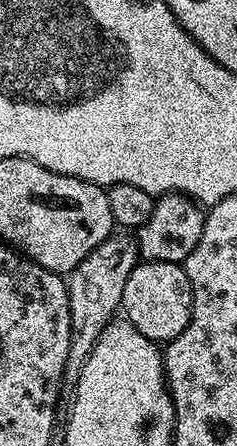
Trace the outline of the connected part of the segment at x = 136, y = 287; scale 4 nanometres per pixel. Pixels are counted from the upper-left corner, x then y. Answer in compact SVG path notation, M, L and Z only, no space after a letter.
M140 260L129 273L122 292L121 309L126 320L151 341L166 343L176 338L189 325L192 307L192 284L180 262Z

